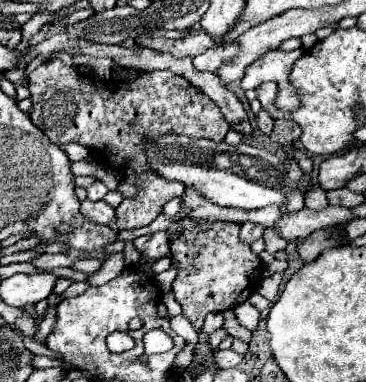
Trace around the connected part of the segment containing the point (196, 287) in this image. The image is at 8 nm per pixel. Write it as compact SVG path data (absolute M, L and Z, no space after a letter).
M182 220L182 226L184 232L180 236L172 234L170 238L172 262L178 268L178 276L172 284L172 290L196 332L202 332L206 314L236 308L238 304L246 302L250 294L260 286L262 260L250 250L248 244L240 242L240 226L236 222L208 222L198 226L190 224L190 220Z

